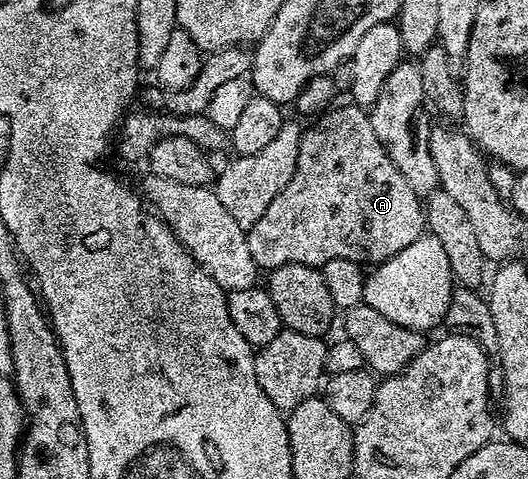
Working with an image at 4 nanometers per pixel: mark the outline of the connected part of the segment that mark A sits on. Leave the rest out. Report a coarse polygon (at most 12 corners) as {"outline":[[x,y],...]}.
{"outline":[[347,102],[246,229],[259,270],[378,266],[425,208]]}

